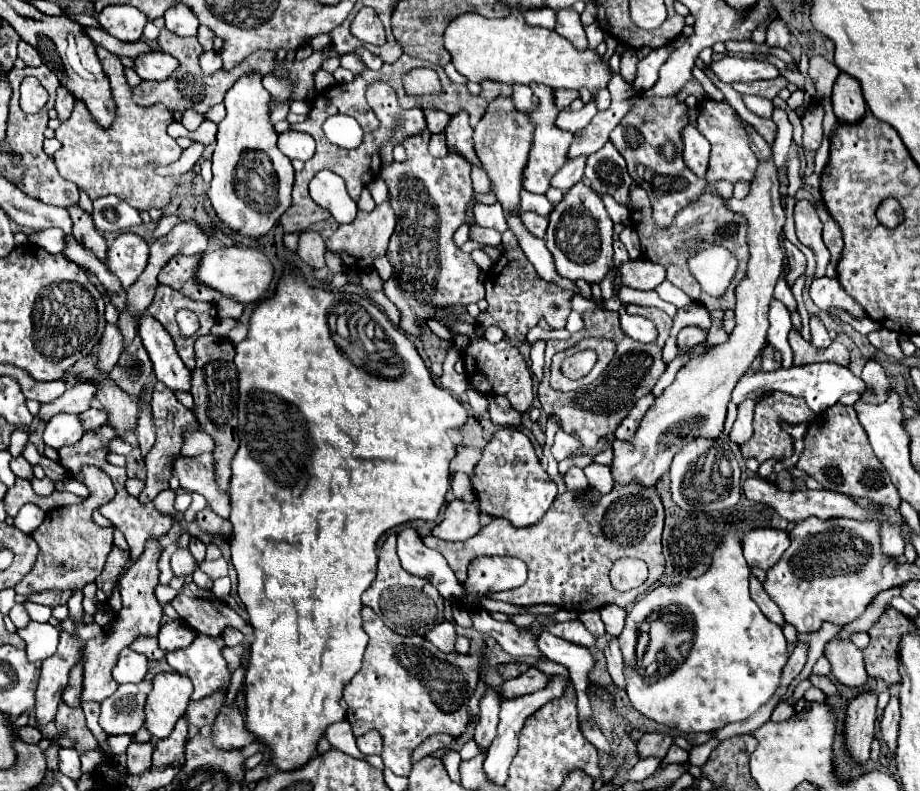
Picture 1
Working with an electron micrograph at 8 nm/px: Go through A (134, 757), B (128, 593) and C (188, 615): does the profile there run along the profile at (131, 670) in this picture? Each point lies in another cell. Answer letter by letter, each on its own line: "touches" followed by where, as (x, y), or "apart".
A: apart
B: touches (114, 665)
C: apart

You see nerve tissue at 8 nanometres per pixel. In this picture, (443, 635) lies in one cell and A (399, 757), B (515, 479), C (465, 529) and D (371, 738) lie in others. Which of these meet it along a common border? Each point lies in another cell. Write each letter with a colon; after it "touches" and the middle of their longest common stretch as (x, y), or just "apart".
A: touches (437, 646)
B: apart
C: apart
D: apart

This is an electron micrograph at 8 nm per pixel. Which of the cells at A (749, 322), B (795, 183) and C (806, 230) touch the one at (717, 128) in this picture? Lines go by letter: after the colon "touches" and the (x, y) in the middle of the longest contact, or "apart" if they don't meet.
A: touches (755, 173)
B: apart
C: apart

